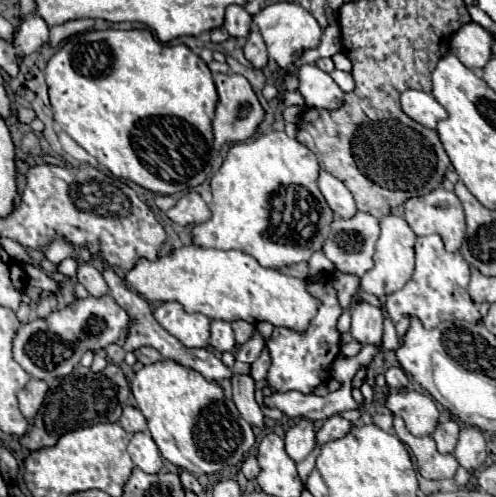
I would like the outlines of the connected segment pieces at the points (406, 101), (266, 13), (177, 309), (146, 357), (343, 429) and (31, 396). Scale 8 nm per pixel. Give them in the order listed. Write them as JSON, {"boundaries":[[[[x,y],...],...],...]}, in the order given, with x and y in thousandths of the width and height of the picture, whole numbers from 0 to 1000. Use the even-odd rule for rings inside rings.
{"boundaries":[[[[815,181],[806,193],[806,209],[831,241],[843,241],[843,249],[859,258],[879,258],[883,241],[903,237],[899,217],[867,185],[855,181]]],[[[560,4],[560,8],[536,12],[532,20],[524,20],[512,32],[512,48],[528,64],[544,117],[552,117],[556,129],[565,133],[565,141],[573,141],[577,149],[597,145],[597,121],[609,113],[609,105],[637,97],[649,76],[649,56],[637,44],[637,36],[617,16],[609,16],[605,8],[593,8],[593,4]]],[[[331,608],[310,624],[315,648],[355,676],[379,700],[415,700],[423,680],[423,640],[407,632],[379,632],[359,608]]],[[[286,696],[286,700],[282,700],[282,704],[274,704],[270,712],[278,716],[278,724],[282,724],[286,732],[310,732],[310,728],[327,724],[327,712],[323,712],[319,704],[302,700],[302,696]]],[[[669,837],[653,849],[653,857],[641,865],[637,881],[645,893],[657,893],[665,885],[681,885],[681,881],[694,881],[706,865],[714,861],[714,849],[690,841],[690,837]]],[[[60,761],[56,773],[36,789],[36,809],[40,809],[40,829],[48,841],[69,841],[77,821],[89,809],[89,797],[97,789],[93,769],[77,765],[77,761]]]]}

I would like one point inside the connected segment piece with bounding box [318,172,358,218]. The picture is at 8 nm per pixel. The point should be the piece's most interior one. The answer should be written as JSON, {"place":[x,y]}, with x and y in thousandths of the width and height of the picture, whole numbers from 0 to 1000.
{"place":[677,390]}

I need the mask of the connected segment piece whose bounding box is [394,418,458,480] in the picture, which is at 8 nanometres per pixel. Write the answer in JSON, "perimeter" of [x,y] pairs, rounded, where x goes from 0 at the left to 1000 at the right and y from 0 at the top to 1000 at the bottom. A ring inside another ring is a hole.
{"perimeter":[[[794,841],[794,865],[806,889],[815,889],[843,930],[843,950],[863,966],[891,966],[891,962],[915,962],[923,946],[923,926],[915,926],[911,913],[887,913],[879,905],[879,893],[867,877],[831,877],[810,841]]]}

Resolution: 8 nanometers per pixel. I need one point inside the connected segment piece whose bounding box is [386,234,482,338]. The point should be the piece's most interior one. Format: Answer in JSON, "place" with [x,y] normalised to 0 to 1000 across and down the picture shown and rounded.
{"place":[883,586]}

